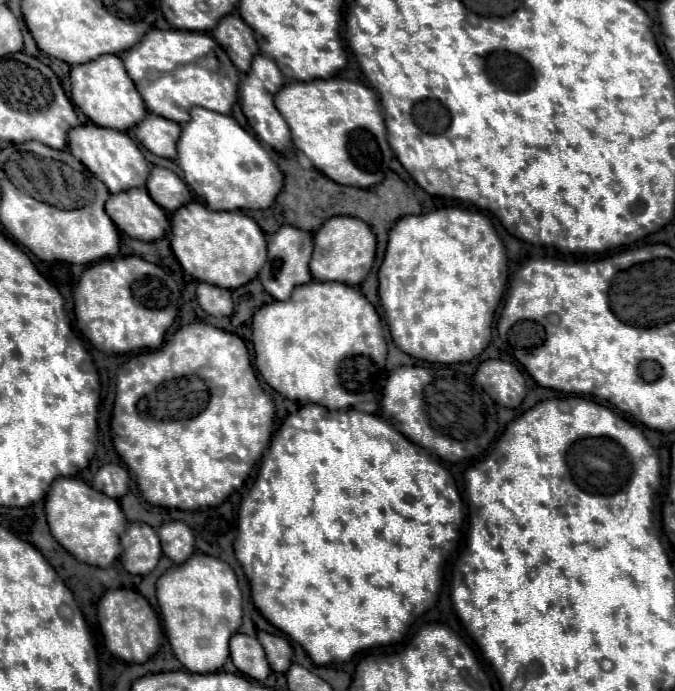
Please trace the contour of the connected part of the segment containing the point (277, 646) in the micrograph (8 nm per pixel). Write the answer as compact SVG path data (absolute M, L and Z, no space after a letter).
M258 632L258 640L266 650L270 668L274 672L286 672L290 666L290 658L292 658L292 648L290 648L288 640L282 636L268 634L268 632Z

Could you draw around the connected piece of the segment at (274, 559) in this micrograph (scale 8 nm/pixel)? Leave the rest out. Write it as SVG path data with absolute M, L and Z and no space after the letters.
M306 404L296 414L290 414L286 418L286 424L282 424L282 428L279 428L272 436L268 452L262 458L256 484L240 504L236 558L250 580L252 600L256 608L262 612L262 616L272 626L276 626L278 630L288 634L292 640L296 640L306 650L306 654L312 658L314 664L318 666L342 664L342 662L348 662L354 654L368 650L372 646L388 646L388 644L400 642L408 626L412 624L412 620L436 604L436 594L440 586L440 568L446 556L452 554L460 542L458 530L464 520L462 507L464 507L464 502L456 484L450 472L438 462L438 458L426 452L424 448L420 448L418 444L412 444L384 418L358 412L358 410L330 412L324 406Z

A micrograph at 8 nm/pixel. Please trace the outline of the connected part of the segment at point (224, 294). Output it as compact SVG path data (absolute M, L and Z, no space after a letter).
M198 284L196 296L198 296L200 308L212 316L230 316L234 312L230 290L216 288L210 284Z

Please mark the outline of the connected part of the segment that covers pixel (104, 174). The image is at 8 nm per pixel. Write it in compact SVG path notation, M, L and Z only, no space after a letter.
M96 124L78 126L78 128L72 128L68 132L68 150L98 180L102 180L112 194L118 194L118 192L124 192L124 190L130 190L130 188L142 190L144 184L146 184L150 166L148 166L146 158L142 156L142 152L138 150L138 146L134 144L134 140L126 132L102 128L102 126L96 126Z

